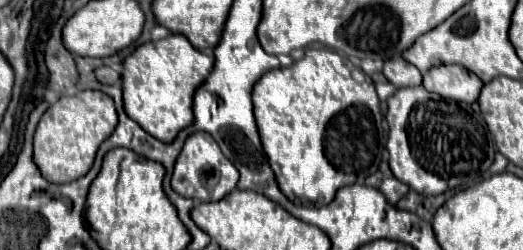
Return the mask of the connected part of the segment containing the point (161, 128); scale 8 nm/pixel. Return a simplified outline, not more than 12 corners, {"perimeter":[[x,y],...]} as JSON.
{"perimeter":[[184,36],[122,62],[126,114],[172,142],[212,56]]}

